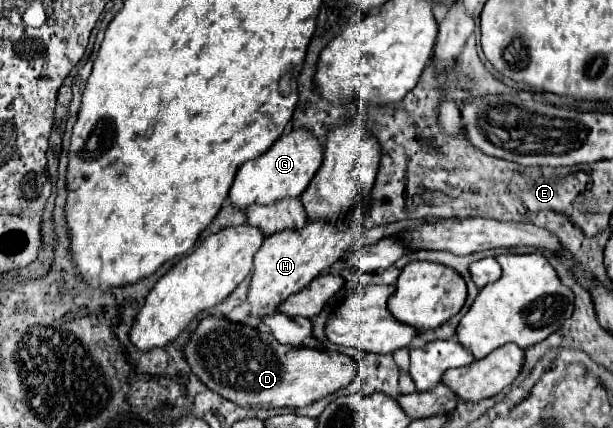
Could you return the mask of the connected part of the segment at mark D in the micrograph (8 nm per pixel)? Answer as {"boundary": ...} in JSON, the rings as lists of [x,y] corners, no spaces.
{"boundary":[[[218,317],[204,319],[198,325],[184,347],[184,355],[202,383],[240,407],[306,407],[350,385],[358,375],[356,361],[344,353],[308,347],[292,349],[278,343],[270,333]]]}

